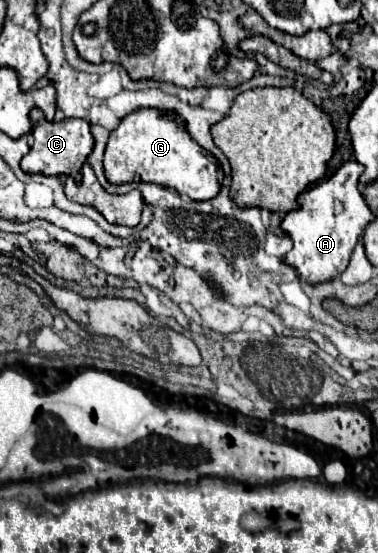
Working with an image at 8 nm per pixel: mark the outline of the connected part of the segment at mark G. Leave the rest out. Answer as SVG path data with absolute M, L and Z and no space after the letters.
M138 109L120 121L106 145L104 173L112 185L146 181L174 189L194 201L214 199L224 181L224 171L216 157L192 141L182 119L158 109Z

